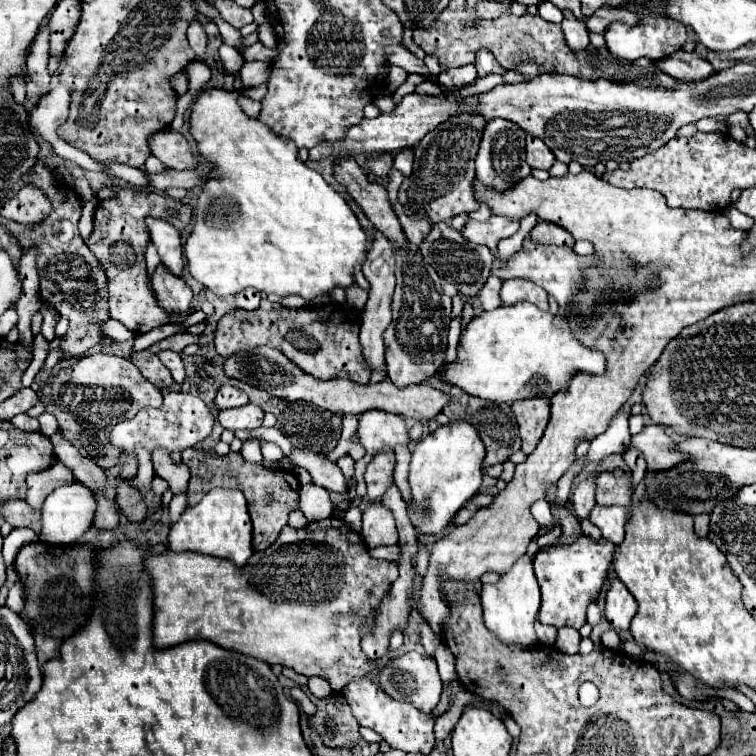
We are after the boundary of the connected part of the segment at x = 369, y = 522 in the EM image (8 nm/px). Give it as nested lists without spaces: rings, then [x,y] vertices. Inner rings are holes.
[[[373,502],[363,512],[361,538],[369,548],[397,544],[397,528],[391,510],[379,502]]]

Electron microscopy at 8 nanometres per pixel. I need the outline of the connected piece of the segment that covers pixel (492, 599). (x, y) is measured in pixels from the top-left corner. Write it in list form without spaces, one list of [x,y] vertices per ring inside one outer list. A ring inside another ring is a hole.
[[[521,556],[513,568],[505,574],[501,574],[499,582],[495,584],[483,584],[481,588],[481,606],[483,606],[483,620],[485,626],[501,640],[507,644],[519,644],[519,646],[535,646],[537,644],[537,636],[533,630],[533,622],[537,618],[539,612],[539,602],[541,602],[541,594],[539,594],[539,584],[537,578],[533,574],[533,562],[531,556]]]

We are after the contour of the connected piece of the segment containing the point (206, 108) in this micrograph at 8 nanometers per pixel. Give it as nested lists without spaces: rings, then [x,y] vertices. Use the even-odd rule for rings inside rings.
[[[207,88],[191,106],[189,132],[217,176],[203,184],[197,200],[197,218],[185,242],[189,274],[217,296],[235,296],[245,288],[255,288],[267,294],[299,294],[313,300],[335,286],[351,286],[357,264],[363,264],[367,256],[367,238],[355,214],[323,176],[299,158],[295,142],[279,138],[259,118],[249,118],[237,98],[237,92]]]

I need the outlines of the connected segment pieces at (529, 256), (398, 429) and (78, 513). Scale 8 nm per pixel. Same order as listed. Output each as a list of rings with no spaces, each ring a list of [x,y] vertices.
[[[527,238],[523,242],[523,248],[519,252],[515,252],[511,258],[507,258],[505,262],[493,260],[491,272],[493,276],[501,278],[501,280],[509,280],[509,278],[525,278],[531,280],[533,284],[541,286],[547,290],[547,294],[555,296],[555,300],[559,302],[561,308],[567,308],[571,302],[571,296],[575,294],[575,290],[579,288],[579,284],[583,284],[583,272],[589,264],[595,264],[597,258],[595,256],[577,256],[573,250],[563,248],[563,246],[543,246],[543,244],[535,244],[531,242],[531,238]]]
[[[367,410],[365,414],[359,416],[357,436],[359,436],[359,442],[367,450],[365,458],[359,464],[361,468],[379,450],[383,450],[383,446],[395,448],[397,444],[409,444],[409,434],[407,434],[407,426],[403,418],[397,414],[383,412],[383,410]]]
[[[73,482],[67,486],[57,488],[55,492],[51,492],[43,504],[43,530],[41,530],[41,540],[49,542],[49,544],[73,544],[75,540],[79,540],[93,524],[93,516],[95,516],[95,494],[83,486],[81,482]]]

